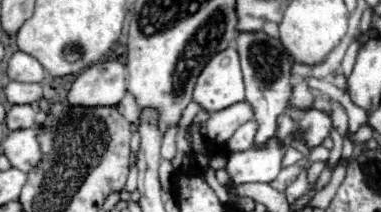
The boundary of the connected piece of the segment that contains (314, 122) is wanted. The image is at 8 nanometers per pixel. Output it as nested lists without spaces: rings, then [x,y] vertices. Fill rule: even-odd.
[[[289,107],[287,115],[295,121],[297,129],[293,133],[293,139],[301,139],[307,143],[309,149],[317,147],[323,143],[325,137],[329,137],[333,129],[331,115],[325,111],[319,111],[315,107],[309,109],[299,109],[299,107]]]

